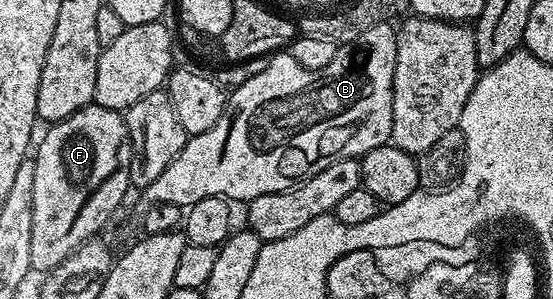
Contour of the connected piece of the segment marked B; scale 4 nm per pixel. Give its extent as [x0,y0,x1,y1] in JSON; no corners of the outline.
[144,23,397,208]

